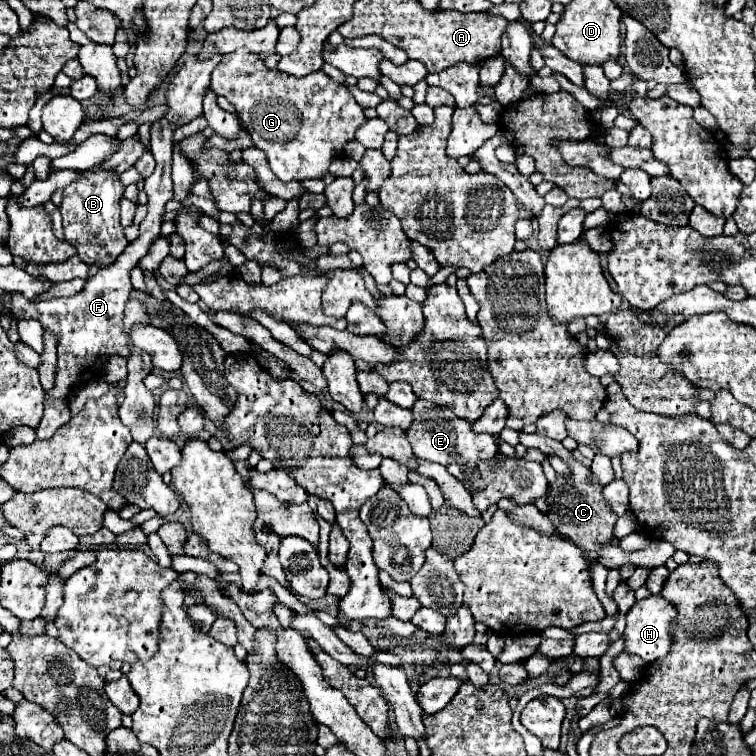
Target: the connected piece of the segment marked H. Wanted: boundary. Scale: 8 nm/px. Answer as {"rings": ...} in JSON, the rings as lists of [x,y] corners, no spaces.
{"rings":[[[660,596],[638,600],[624,616],[624,652],[640,656],[648,664],[664,658],[670,646],[670,620],[674,614],[672,604]]]}

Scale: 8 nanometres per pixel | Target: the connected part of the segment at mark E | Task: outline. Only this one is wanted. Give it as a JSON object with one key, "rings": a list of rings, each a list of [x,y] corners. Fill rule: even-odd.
{"rings":[[[420,402],[416,408],[418,410],[414,414],[412,426],[406,430],[406,438],[412,444],[416,458],[446,466],[452,476],[462,480],[470,494],[474,494],[474,490],[478,488],[484,488],[484,482],[478,474],[478,460],[486,460],[496,454],[494,438],[490,434],[472,434],[470,424],[456,418],[448,408],[432,406],[428,402]]]}

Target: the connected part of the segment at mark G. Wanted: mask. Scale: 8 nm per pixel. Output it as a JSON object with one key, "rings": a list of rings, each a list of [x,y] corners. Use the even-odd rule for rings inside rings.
{"rings":[[[248,50],[224,54],[212,72],[210,88],[236,108],[254,146],[266,154],[272,172],[284,182],[322,178],[338,152],[354,140],[356,130],[368,122],[352,92],[322,70],[296,78],[266,68],[262,58]]]}

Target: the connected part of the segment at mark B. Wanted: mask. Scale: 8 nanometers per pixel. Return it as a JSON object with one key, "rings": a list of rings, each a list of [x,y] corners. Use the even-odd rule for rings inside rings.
{"rings":[[[98,166],[92,170],[86,170],[86,174],[68,184],[64,188],[64,200],[60,204],[60,214],[64,222],[64,236],[66,242],[70,242],[76,248],[76,254],[86,264],[100,264],[108,266],[116,260],[118,254],[124,252],[128,246],[128,240],[124,238],[124,228],[120,226],[120,198],[124,194],[124,188],[116,174],[112,172],[100,172]]]}

